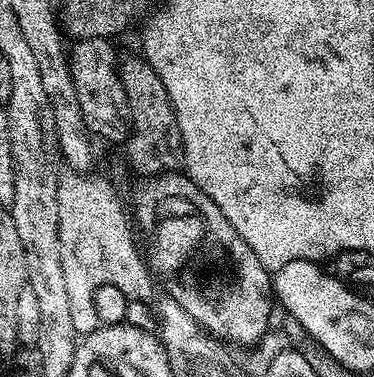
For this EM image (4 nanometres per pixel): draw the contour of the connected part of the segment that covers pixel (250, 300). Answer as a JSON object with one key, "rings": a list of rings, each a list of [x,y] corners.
{"rings":[[[187,173],[154,174],[141,177],[139,181],[132,194],[130,210],[132,214],[136,213],[134,222],[136,226],[140,225],[138,234],[140,238],[144,237],[142,246],[151,273],[158,276],[160,282],[164,281],[168,289],[165,290],[167,297],[182,304],[182,308],[186,308],[186,312],[190,312],[190,316],[194,316],[194,320],[198,320],[198,324],[213,338],[219,338],[221,342],[233,347],[255,347],[270,330],[268,317],[274,307],[270,271],[258,260],[258,256],[254,256],[250,244],[238,236],[234,224],[222,216],[222,208],[218,208],[218,204],[214,204],[214,200],[210,200],[202,188],[194,185]]]}

